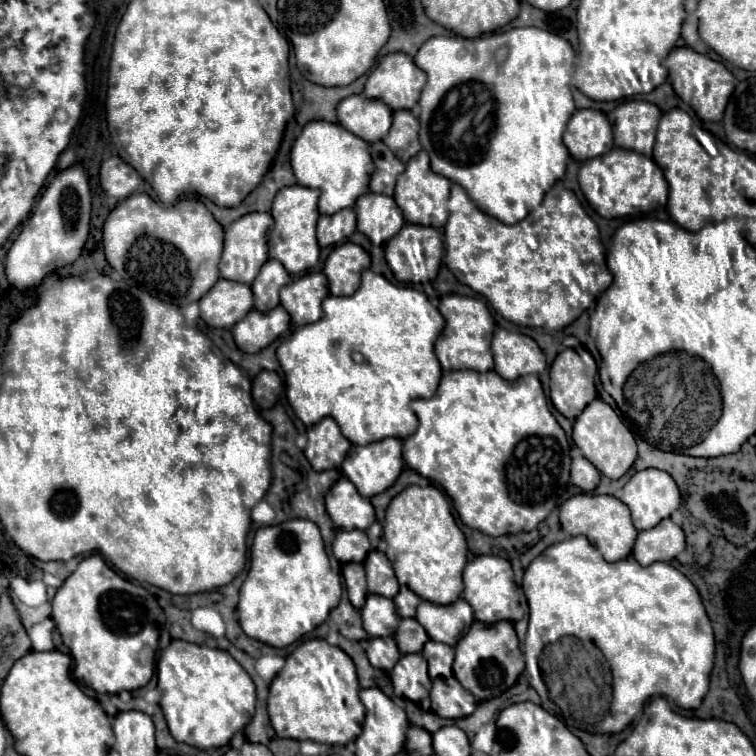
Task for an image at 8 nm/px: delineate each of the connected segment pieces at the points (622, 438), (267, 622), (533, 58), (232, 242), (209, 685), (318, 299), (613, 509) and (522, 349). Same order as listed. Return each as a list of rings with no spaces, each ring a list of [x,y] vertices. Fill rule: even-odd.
[[[594,399],[574,421],[574,433],[572,439],[576,447],[584,453],[584,457],[606,477],[610,479],[620,479],[636,461],[638,451],[636,451],[636,441],[634,435],[628,431],[628,427],[622,423],[622,419],[616,415],[616,411],[600,401]]]
[[[290,519],[256,531],[250,549],[250,571],[240,587],[238,601],[238,621],[248,637],[272,647],[288,647],[324,623],[340,595],[342,583],[330,569],[316,523]]]
[[[522,27],[522,29],[510,29],[504,33],[492,33],[492,35],[482,35],[476,39],[466,39],[466,37],[458,37],[458,35],[442,35],[442,37],[430,37],[416,53],[414,63],[426,71],[428,81],[426,87],[422,89],[420,95],[420,143],[422,147],[428,151],[430,155],[430,165],[434,173],[440,173],[444,177],[448,177],[450,181],[462,185],[470,199],[488,215],[500,219],[502,223],[520,223],[522,219],[528,217],[530,211],[534,211],[534,207],[538,207],[546,195],[546,191],[564,175],[566,171],[566,161],[570,157],[570,153],[566,151],[566,145],[562,143],[562,135],[566,129],[566,123],[570,119],[570,115],[576,111],[574,107],[574,99],[572,99],[572,91],[570,91],[570,75],[574,69],[574,59],[576,53],[570,45],[570,41],[566,41],[564,37],[538,29],[538,27]]]
[[[248,213],[248,215],[236,219],[232,225],[228,225],[226,237],[224,237],[224,253],[220,259],[220,275],[224,279],[240,281],[246,285],[250,285],[254,281],[260,267],[268,261],[266,233],[272,225],[274,225],[274,219],[270,219],[270,213]]]
[[[174,639],[170,647],[164,651],[164,655],[158,659],[158,691],[160,691],[160,707],[164,711],[172,737],[198,749],[228,745],[232,735],[238,729],[246,727],[254,717],[256,687],[250,675],[242,669],[242,665],[222,649],[212,649],[206,645]]]
[[[308,273],[282,287],[280,305],[290,313],[296,325],[308,325],[322,317],[322,301],[328,297],[324,273]]]
[[[580,493],[560,505],[560,523],[566,535],[586,535],[606,561],[620,561],[632,553],[638,529],[630,523],[628,507],[612,495]]]
[[[496,329],[492,339],[494,371],[502,379],[518,379],[528,373],[542,373],[546,369],[546,357],[538,343],[522,333]]]

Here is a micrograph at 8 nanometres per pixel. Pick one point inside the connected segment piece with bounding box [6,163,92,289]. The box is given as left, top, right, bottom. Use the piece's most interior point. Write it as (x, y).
(54, 235)

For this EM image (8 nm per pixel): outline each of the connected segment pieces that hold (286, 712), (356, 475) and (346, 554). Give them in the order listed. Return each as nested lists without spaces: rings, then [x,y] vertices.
[[[308,639],[300,643],[294,653],[286,657],[284,669],[274,677],[270,685],[270,697],[268,697],[268,715],[274,731],[280,737],[288,739],[310,739],[316,743],[328,743],[328,745],[346,745],[354,741],[362,733],[362,723],[364,723],[364,705],[358,699],[358,677],[356,677],[356,667],[352,659],[334,645],[328,645],[326,639]]]
[[[386,437],[386,439],[374,441],[370,445],[352,445],[340,469],[358,487],[360,495],[370,499],[374,495],[382,493],[384,489],[388,489],[396,481],[396,477],[400,475],[402,467],[404,467],[404,461],[402,461],[402,439]]]
[[[338,531],[332,551],[342,563],[362,563],[370,551],[370,541],[364,531]]]

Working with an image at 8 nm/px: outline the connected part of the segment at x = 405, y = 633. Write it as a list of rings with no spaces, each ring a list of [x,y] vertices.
[[[400,619],[394,639],[398,643],[400,653],[420,653],[430,637],[416,619]]]

